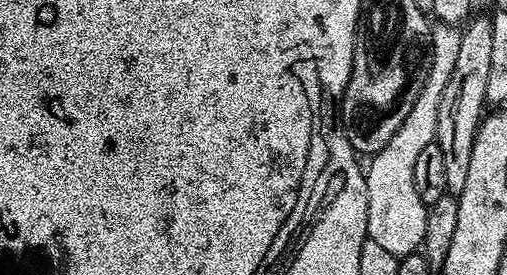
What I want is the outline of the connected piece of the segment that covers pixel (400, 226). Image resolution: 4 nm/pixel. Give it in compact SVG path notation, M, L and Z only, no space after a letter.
M439 23L432 26L433 65L429 65L429 77L409 109L409 117L401 121L397 133L376 155L370 156L366 164L367 196L369 197L369 217L367 218L367 238L377 241L388 253L400 257L414 255L423 246L425 221L428 204L417 197L417 185L413 181L413 169L417 169L417 156L425 145L435 142L437 133L437 109L441 109L441 93L453 77L453 65L457 62L457 45L460 32L452 24Z

